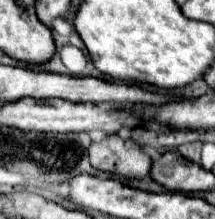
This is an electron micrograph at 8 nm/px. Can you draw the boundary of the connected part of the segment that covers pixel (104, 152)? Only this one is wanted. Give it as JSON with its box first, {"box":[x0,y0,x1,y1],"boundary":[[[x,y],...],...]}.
{"box":[88,136,152,178],"boundary":[[[106,136],[100,142],[92,142],[88,148],[90,164],[98,170],[120,174],[126,178],[148,176],[152,160],[130,138]]]}

